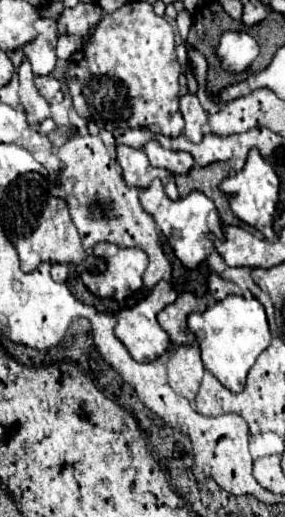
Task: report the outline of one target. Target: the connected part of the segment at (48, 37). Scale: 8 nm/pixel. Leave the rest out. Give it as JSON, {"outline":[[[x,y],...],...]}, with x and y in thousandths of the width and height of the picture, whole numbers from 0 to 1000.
{"outline":[[[137,35],[123,43],[130,74],[81,89],[95,116],[116,128],[123,147],[172,147],[193,135],[193,89],[200,89],[200,43],[186,35]]]}

